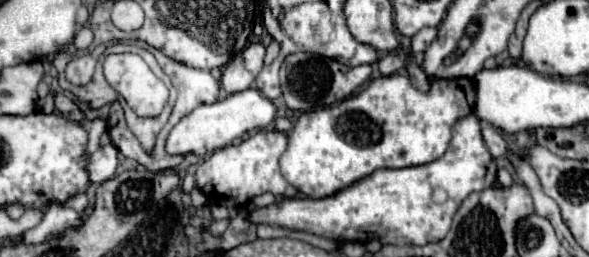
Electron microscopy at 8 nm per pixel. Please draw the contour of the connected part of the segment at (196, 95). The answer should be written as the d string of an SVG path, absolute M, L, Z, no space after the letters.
M152 49L164 73L172 79L172 85L178 89L178 121L194 111L198 105L214 103L220 93L218 81L212 77L210 71L200 71L186 67L184 63L168 59L162 51Z

